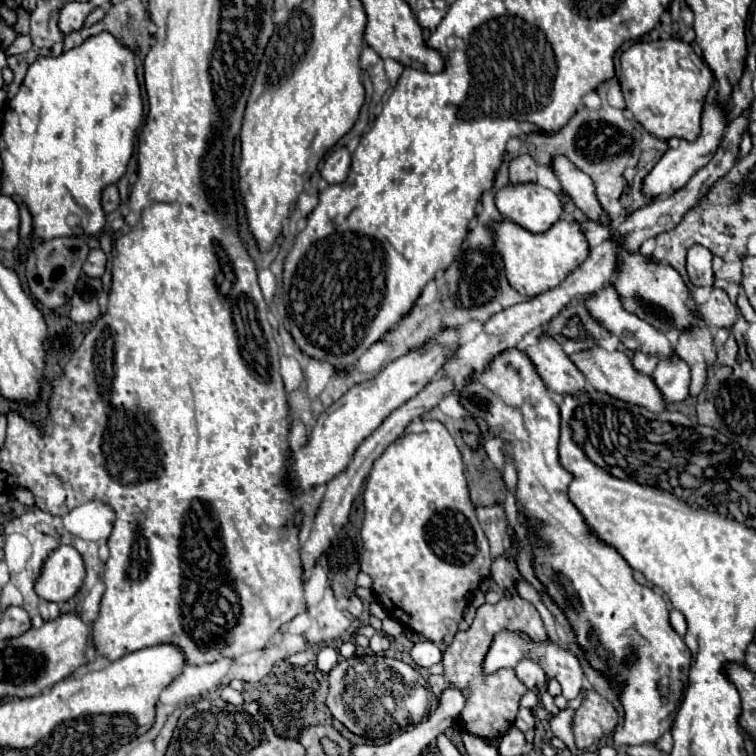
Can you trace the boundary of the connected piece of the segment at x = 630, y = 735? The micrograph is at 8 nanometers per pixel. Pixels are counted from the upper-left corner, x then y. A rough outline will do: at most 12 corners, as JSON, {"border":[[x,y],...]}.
{"border":[[508,348],[458,392],[512,446],[534,574],[620,688],[616,746],[676,720],[692,654],[566,492],[558,404]]}

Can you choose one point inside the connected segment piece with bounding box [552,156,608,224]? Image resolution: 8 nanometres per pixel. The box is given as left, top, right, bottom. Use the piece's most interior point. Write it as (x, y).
(576, 184)

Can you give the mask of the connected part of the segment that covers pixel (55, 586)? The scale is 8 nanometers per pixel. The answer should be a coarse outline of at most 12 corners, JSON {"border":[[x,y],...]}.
{"border":[[60,546],[44,562],[36,594],[68,602],[84,582],[80,552]]}

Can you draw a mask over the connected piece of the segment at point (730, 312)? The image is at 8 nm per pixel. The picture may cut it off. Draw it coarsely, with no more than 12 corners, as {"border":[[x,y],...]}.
{"border":[[720,288],[700,306],[706,326],[732,328],[736,306]]}

